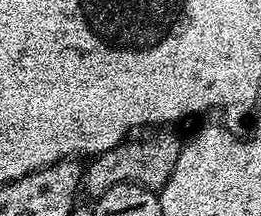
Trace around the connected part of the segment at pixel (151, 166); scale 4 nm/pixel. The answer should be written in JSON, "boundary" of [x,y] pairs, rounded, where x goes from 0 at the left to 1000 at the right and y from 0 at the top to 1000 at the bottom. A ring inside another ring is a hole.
{"boundary":[[[582,606],[563,625],[525,630],[517,644],[483,644],[452,681],[402,708],[379,708],[375,722],[333,750],[314,801],[318,889],[326,898],[337,889],[341,917],[364,921],[387,912],[406,884],[421,884],[421,866],[487,838],[609,884],[636,847],[636,829],[667,810],[667,755],[682,755],[693,685],[697,653],[686,653],[659,606]],[[521,644],[525,653],[506,653]]]}

